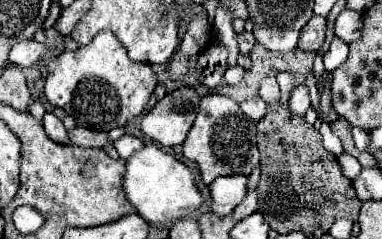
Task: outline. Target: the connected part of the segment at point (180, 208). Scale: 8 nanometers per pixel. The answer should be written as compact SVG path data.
M145 145L127 159L123 187L137 213L149 223L167 223L181 217L191 217L203 203L203 195L191 167L157 145Z

